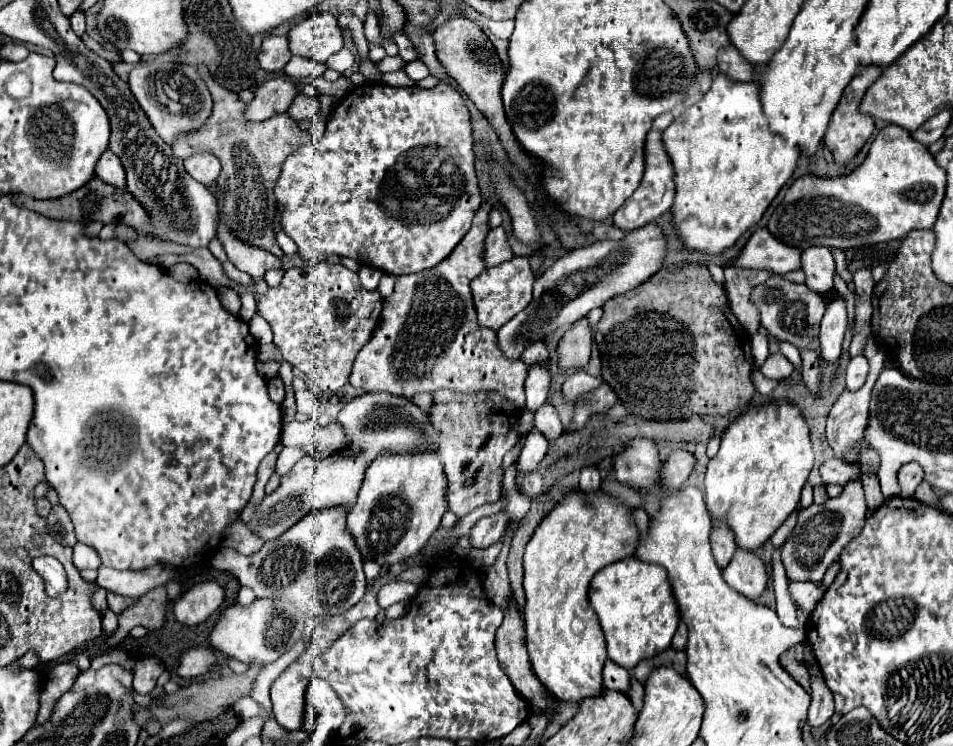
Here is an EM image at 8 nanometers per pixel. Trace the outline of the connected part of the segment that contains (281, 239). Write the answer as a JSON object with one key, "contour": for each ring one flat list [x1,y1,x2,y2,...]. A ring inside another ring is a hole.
{"contour":[[280,231,278,233,278,245,282,247,282,251,286,253,286,255,294,255,296,251,298,251,298,247,296,247,296,243,284,233,284,231]]}

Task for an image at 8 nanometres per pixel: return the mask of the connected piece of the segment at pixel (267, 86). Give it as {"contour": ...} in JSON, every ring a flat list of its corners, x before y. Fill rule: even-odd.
{"contour":[[286,75,268,79,266,83,262,83,258,87,254,101,248,103,246,119,248,121,266,121,278,113,288,111,296,93,298,93,298,87]]}

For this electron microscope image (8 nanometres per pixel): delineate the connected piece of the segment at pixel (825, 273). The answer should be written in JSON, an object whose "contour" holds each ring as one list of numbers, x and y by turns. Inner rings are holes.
{"contour":[[810,247,806,251,802,251,800,255,802,261,802,271,806,275,806,285,816,291,816,293,828,293,832,291,834,283,834,259,828,247]]}

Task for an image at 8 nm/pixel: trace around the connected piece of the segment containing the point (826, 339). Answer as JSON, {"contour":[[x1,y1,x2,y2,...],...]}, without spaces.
{"contour":[[842,295,834,297,826,305,826,313,820,323,820,343,822,343,822,359,830,365,834,365,842,351,842,339,848,327,848,313,846,313,846,301]]}

